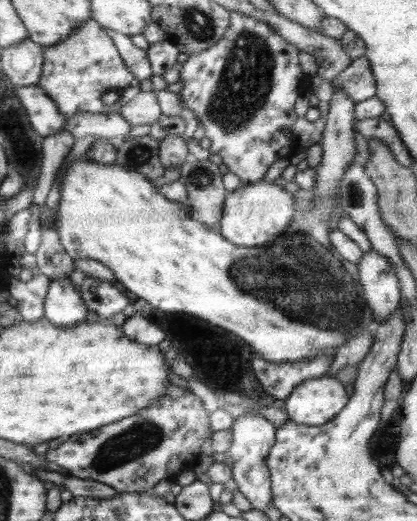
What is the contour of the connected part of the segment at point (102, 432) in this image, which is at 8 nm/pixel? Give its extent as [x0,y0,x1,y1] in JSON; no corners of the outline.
[46,384,213,492]

